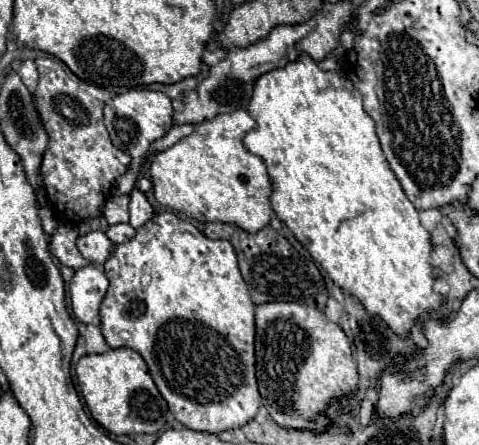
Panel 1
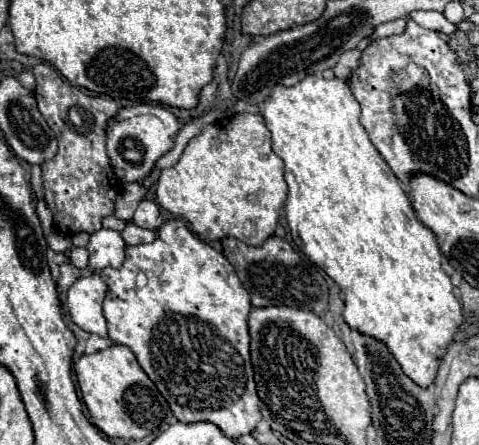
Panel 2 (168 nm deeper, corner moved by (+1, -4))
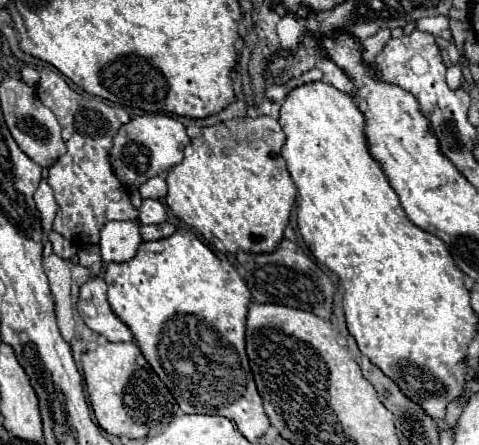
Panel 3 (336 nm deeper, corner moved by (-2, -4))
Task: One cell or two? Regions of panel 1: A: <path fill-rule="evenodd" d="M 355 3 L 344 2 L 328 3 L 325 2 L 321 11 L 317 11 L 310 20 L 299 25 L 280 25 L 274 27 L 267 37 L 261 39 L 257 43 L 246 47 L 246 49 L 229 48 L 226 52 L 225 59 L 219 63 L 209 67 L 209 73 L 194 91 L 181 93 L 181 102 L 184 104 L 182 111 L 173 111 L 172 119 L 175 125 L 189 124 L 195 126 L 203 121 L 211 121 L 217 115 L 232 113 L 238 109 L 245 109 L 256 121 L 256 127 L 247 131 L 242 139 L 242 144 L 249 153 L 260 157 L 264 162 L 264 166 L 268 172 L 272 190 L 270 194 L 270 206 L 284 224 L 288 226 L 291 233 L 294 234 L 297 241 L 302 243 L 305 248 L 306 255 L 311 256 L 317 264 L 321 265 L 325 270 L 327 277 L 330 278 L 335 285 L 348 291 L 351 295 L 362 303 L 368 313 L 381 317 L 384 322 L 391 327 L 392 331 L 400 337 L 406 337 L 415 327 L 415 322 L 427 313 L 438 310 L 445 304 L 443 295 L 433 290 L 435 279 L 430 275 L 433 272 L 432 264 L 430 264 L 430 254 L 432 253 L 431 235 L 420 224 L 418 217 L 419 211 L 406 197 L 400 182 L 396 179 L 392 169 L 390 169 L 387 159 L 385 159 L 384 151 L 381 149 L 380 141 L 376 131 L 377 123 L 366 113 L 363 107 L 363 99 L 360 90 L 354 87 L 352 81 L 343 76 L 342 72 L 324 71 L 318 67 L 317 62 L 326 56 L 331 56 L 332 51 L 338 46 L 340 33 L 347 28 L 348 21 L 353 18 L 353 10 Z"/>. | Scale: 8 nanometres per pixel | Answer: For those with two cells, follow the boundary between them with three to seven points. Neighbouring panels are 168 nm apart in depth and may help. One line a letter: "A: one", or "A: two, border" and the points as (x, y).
A: two, border (317, 61), (307, 53), (300, 53), (283, 66), (264, 72), (253, 83), (245, 108)

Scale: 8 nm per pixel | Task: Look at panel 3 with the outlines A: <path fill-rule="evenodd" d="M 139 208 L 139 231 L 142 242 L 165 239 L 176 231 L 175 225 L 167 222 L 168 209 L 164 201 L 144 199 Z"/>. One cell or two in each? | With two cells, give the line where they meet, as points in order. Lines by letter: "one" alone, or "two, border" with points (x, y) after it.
A: two, border (166, 222), (152, 224), (139, 224)

